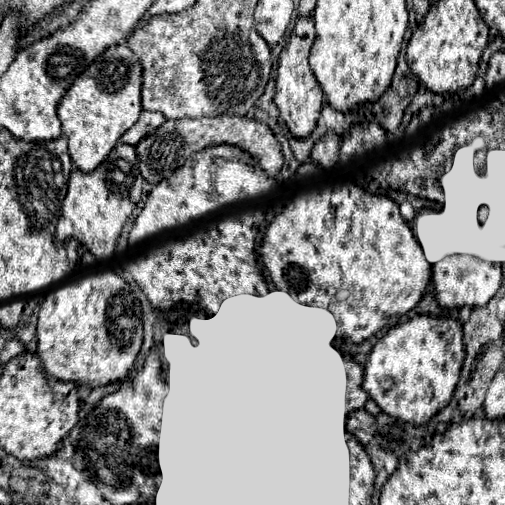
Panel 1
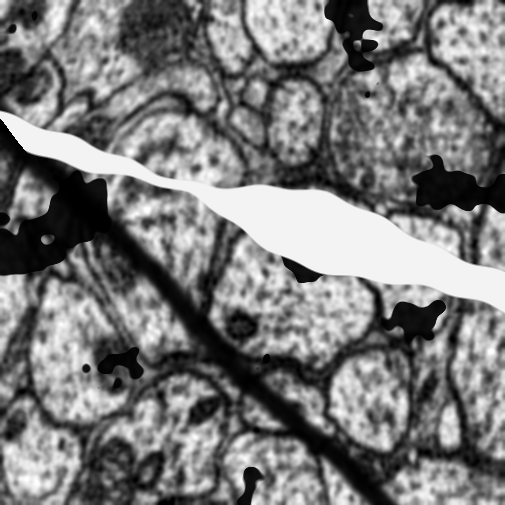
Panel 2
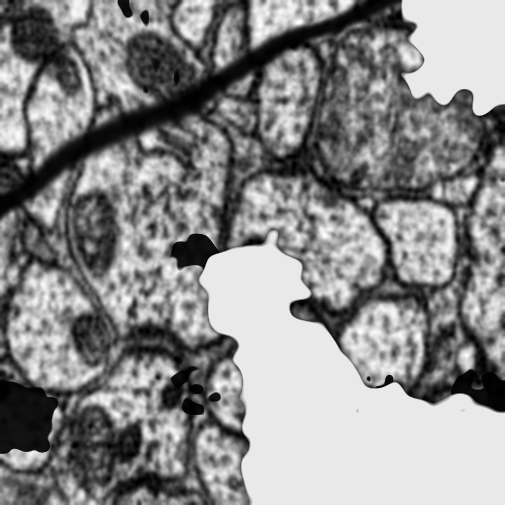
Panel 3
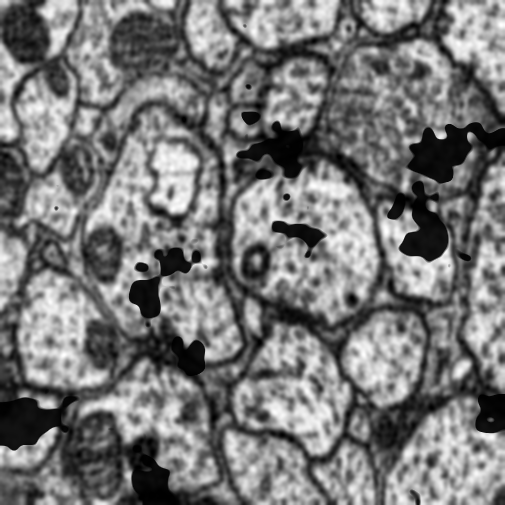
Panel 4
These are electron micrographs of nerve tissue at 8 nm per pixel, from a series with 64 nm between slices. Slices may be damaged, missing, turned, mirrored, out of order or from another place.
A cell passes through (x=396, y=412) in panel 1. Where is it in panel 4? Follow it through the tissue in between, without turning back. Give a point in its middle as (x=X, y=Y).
(x=384, y=363)

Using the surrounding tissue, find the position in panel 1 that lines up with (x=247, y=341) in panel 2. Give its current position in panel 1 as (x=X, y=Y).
(x=297, y=292)

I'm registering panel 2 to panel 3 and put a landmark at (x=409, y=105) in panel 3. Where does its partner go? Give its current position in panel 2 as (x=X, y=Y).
(x=416, y=121)

